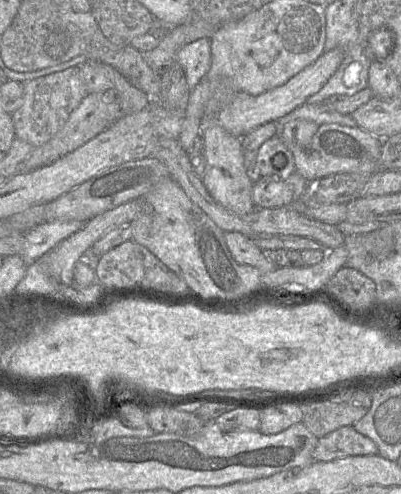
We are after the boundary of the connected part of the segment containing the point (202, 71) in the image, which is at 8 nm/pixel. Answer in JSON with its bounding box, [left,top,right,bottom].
[176,37,210,92]

